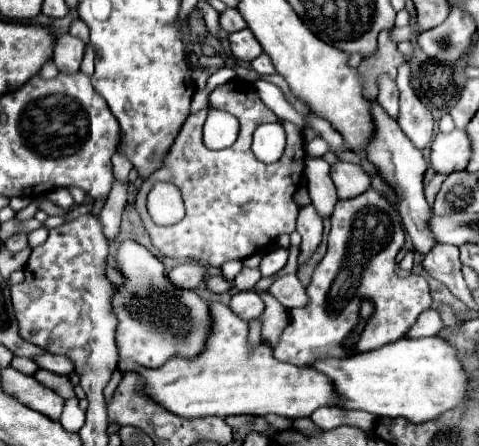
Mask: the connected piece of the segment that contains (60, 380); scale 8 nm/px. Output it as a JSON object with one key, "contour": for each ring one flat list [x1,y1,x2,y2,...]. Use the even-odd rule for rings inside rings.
{"contour":[[39,369,35,375,33,375,41,385,53,389,57,395,61,395,63,399,67,397,73,397,73,385,69,383,69,379,65,375,57,375,57,373,51,373,51,371,43,371]]}

